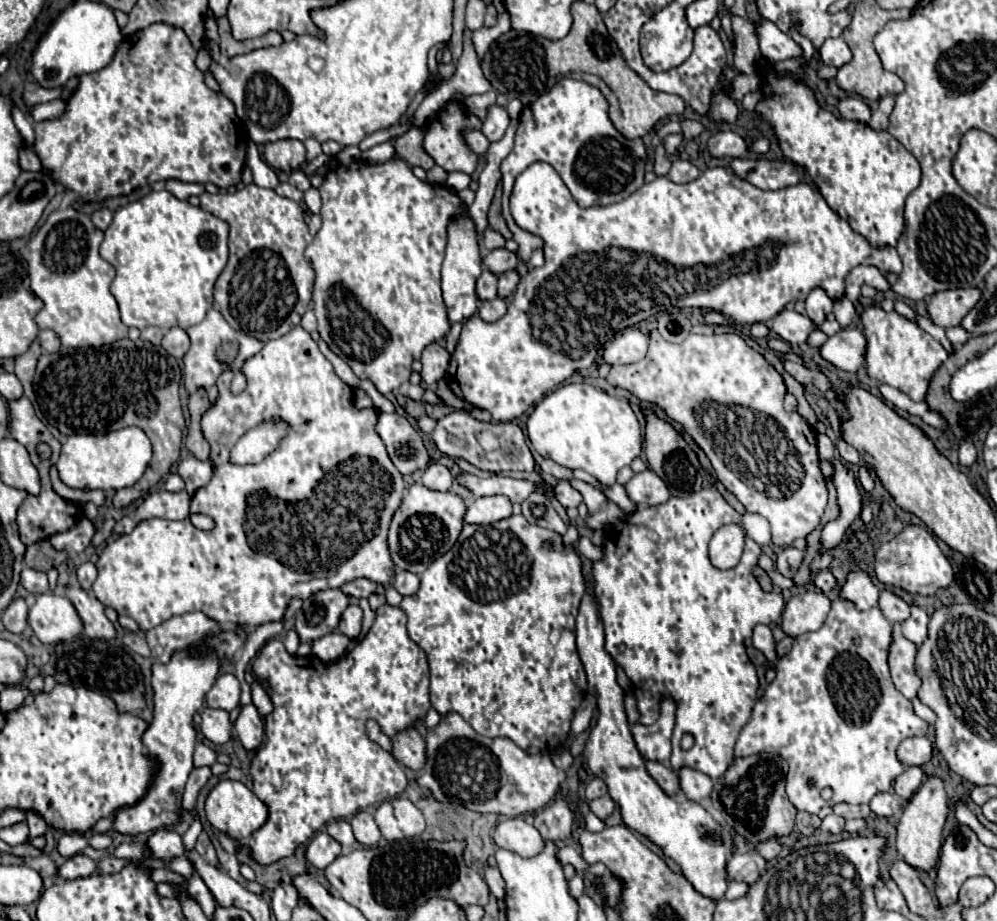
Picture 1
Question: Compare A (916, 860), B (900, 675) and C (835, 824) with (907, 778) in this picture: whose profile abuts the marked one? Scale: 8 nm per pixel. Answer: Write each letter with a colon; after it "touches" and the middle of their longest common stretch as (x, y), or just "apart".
A: touches (917, 788)
B: apart
C: apart

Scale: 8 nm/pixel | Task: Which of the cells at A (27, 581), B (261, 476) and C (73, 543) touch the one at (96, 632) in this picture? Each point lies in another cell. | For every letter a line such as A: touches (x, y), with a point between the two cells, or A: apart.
A: apart
B: touches (98, 599)
C: apart

